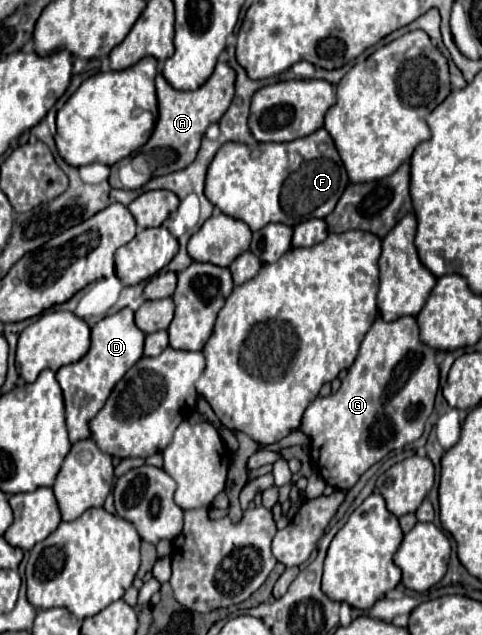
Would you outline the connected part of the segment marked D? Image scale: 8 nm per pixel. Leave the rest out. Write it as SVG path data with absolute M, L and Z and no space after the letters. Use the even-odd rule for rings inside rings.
M128 307L98 321L92 327L90 341L92 343L90 343L88 353L78 363L64 365L56 371L56 379L64 391L66 426L72 443L90 437L88 421L102 409L114 385L142 357L142 349L144 349L144 333L136 327L134 311Z

